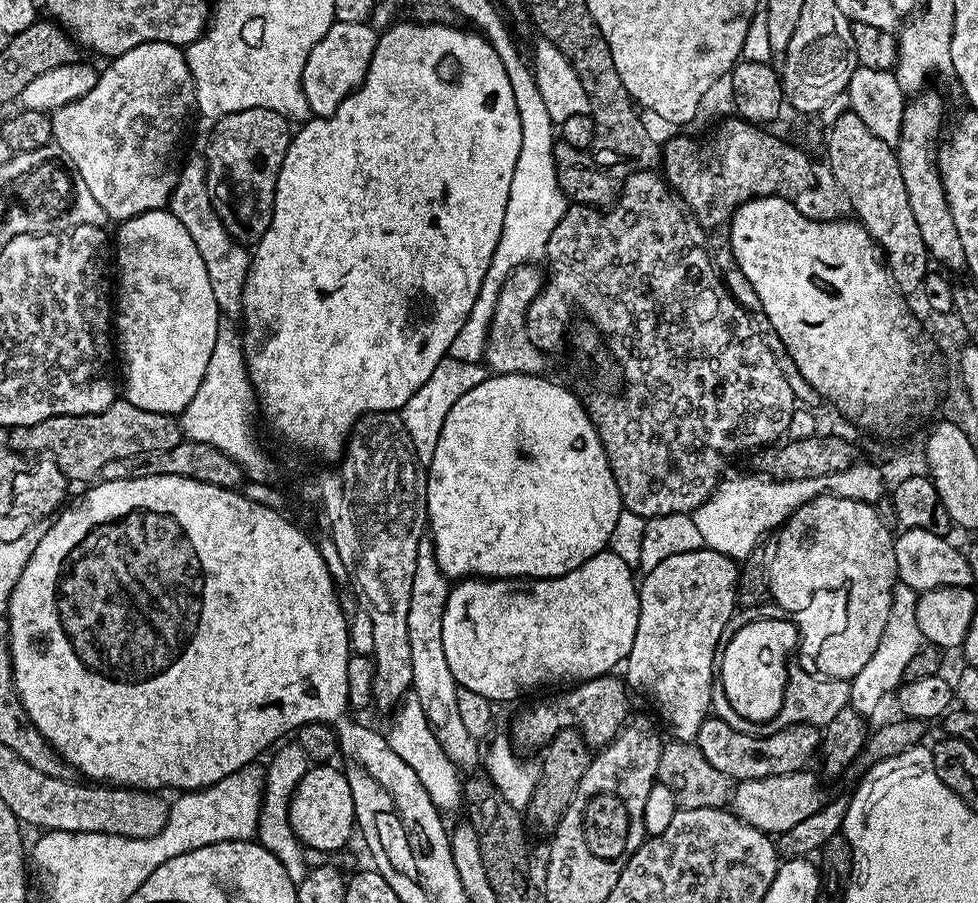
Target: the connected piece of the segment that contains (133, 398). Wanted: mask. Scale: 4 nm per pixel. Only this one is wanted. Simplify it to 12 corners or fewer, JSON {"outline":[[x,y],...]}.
{"outline":[[170,210],[114,236],[125,399],[179,415],[222,313]]}

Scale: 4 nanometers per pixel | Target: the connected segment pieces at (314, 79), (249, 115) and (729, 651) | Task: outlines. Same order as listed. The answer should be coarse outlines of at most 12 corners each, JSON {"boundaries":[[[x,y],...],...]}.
{"boundaries":[[[337,20],[310,50],[302,90],[332,116],[364,83],[377,39]],[[274,110],[226,114],[202,159],[237,242],[272,225],[294,135]],[[749,617],[730,646],[720,688],[742,722],[782,710],[794,624]]]}

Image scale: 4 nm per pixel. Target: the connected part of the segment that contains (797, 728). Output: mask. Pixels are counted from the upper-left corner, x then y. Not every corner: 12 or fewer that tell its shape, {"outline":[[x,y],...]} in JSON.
{"outline":[[712,714],[694,742],[733,782],[805,771],[821,733],[739,732]]}

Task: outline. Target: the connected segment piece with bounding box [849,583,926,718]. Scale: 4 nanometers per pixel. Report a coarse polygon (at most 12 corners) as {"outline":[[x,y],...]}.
{"outline":[[897,583],[878,650],[850,681],[849,705],[871,712],[905,683],[926,643],[915,590]]}

